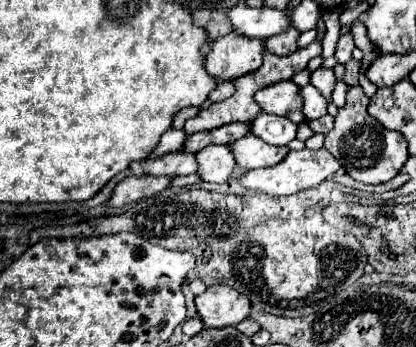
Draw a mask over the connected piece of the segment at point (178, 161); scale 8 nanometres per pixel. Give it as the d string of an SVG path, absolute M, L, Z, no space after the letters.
M171 152L143 162L143 172L147 176L187 176L193 174L195 170L197 170L195 156L181 152Z

